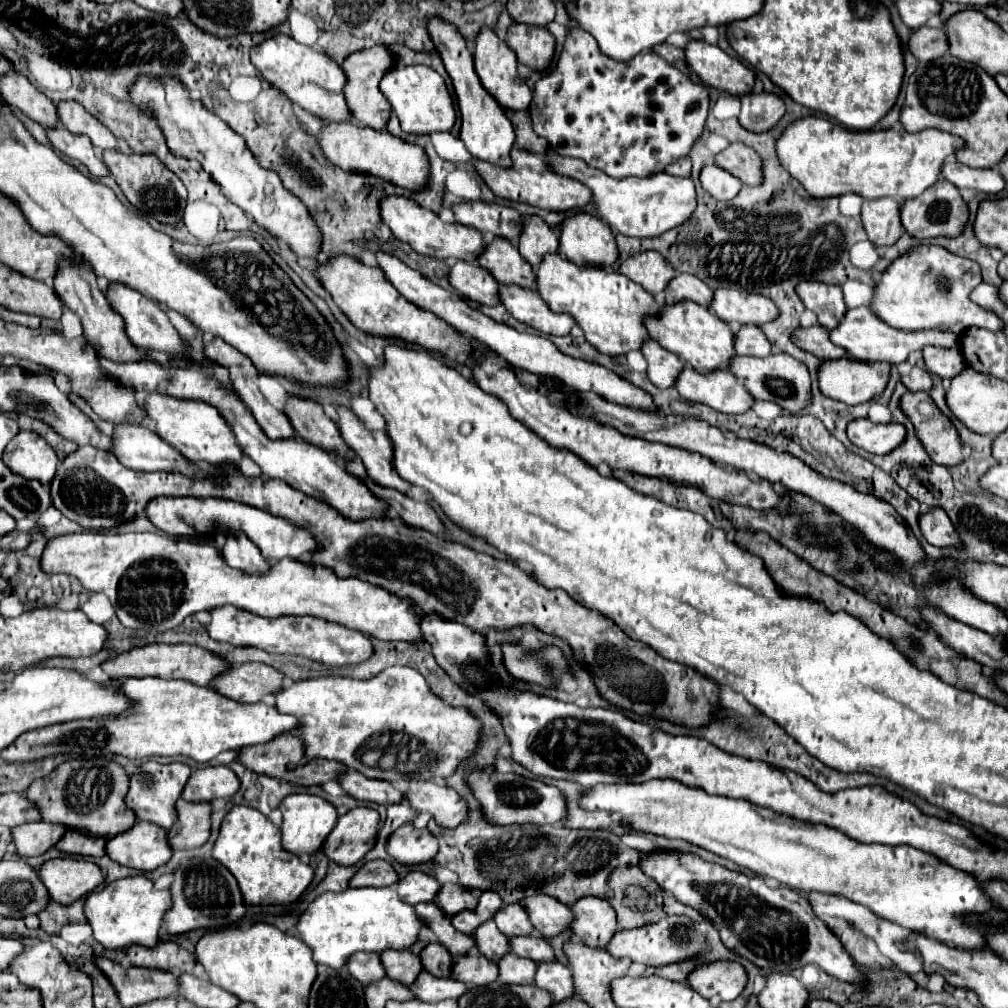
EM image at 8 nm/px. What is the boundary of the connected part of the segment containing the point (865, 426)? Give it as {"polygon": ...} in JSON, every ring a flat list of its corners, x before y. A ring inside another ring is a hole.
{"polygon":[[854,419,846,427,848,439,870,453,890,453,904,441,906,429,900,423,872,423,870,419]]}

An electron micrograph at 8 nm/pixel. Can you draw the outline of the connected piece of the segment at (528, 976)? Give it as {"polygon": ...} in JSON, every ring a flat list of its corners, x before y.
{"polygon":[[514,953,504,955,504,959,498,961,498,967,500,967,498,981,518,983,518,985,530,985,534,979,534,971,536,971,536,965,532,959,522,959]]}

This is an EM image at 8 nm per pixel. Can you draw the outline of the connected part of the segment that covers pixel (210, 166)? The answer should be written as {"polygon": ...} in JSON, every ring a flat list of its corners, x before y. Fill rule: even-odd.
{"polygon":[[138,79,130,93,138,107,148,109,150,105,150,109,156,113,172,153,198,161,232,203,236,203,276,239,284,241,296,257,312,259,318,267,318,253,322,249,318,223,314,221,306,205,280,183,280,177,274,171,262,169,258,165,240,135,236,135,222,119,204,109,200,101,192,101,188,97,188,91,176,79]]}

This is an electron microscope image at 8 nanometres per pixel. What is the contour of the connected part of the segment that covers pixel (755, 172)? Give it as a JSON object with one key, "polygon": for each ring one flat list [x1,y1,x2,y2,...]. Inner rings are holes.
{"polygon":[[730,143,724,151,720,151,714,157,714,163,722,169,728,169,744,185,760,185,762,183,760,157,756,155,756,151,752,151,744,143]]}

